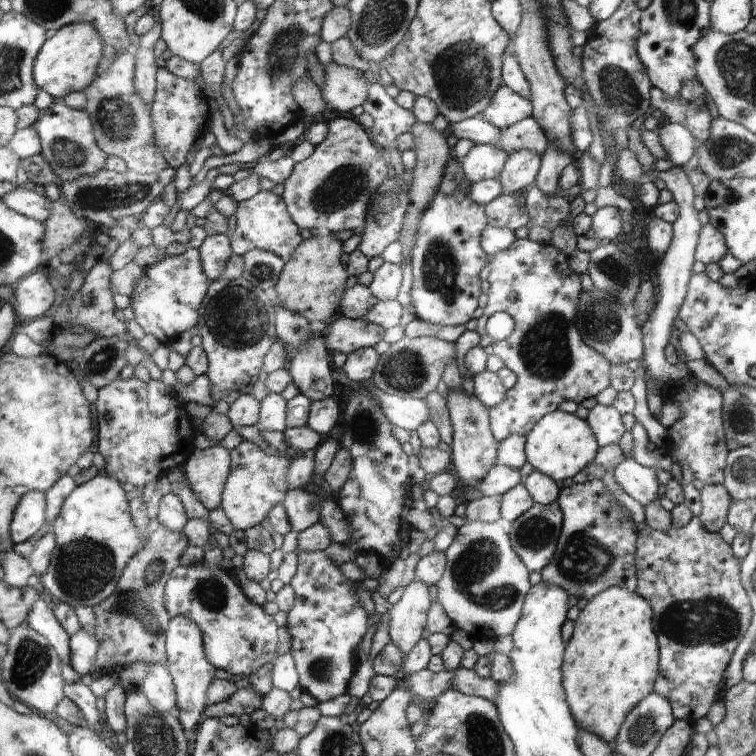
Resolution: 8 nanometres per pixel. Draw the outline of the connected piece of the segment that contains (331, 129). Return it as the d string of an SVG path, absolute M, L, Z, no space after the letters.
M338 117L327 123L328 134L324 142L315 146L312 155L294 165L292 174L288 177L282 190L282 200L289 210L290 218L302 227L302 230L317 229L322 233L339 234L343 236L361 234L364 232L366 222L366 206L370 195L386 178L388 168L386 162L380 158L378 148L374 148L373 138L360 128L360 124L352 118Z

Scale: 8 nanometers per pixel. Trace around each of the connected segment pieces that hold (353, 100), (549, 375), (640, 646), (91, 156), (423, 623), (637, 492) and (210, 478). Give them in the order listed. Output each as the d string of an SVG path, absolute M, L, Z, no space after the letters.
M332 61L326 64L324 70L324 86L322 98L328 107L338 112L350 112L354 106L366 102L366 82L360 76L358 69L339 65Z
M529 238L516 239L510 248L496 252L490 256L490 274L487 280L490 283L488 301L483 308L483 314L478 319L475 331L480 335L486 334L486 322L495 312L506 312L514 320L514 332L501 341L492 341L493 354L501 358L506 368L516 374L517 381L507 390L506 398L489 410L489 421L492 423L494 438L506 440L510 434L528 436L545 414L552 413L564 400L574 400L579 405L587 398L597 396L601 390L610 387L610 362L605 355L600 354L593 347L582 342L574 318L578 298L582 294L580 278L576 272L570 270L568 258L555 246L532 242Z
M611 586L591 598L576 618L569 645L566 646L562 682L566 698L579 728L588 728L592 734L613 745L626 714L650 692L658 678L659 644L652 628L652 607L635 591Z
M57 100L50 110L45 110L35 127L42 136L42 153L63 182L98 174L107 168L110 155L99 145L93 118L87 110L76 110L65 100Z
M410 582L404 594L388 612L387 621L390 640L407 655L420 640L427 628L428 609L433 601L426 584Z
M625 458L621 461L614 469L614 479L626 494L638 500L642 506L659 499L663 493L655 469L640 465L635 459Z
M220 444L207 449L198 448L183 470L194 488L194 496L206 510L213 511L221 506L225 482L232 472L230 451Z

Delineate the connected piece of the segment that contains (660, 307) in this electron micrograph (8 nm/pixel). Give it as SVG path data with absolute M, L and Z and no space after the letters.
M682 167L660 171L660 178L664 181L665 188L672 194L673 201L680 205L680 214L672 223L673 241L658 264L659 284L657 286L656 306L650 312L650 320L644 326L641 326L641 330L642 334L645 335L646 344L646 358L643 358L642 364L645 370L648 370L648 376L662 384L670 381L680 382L689 373L686 364L682 361L678 364L666 362L664 348L670 344L674 320L677 319L678 311L687 295L692 265L696 261L695 250L702 225L698 220L698 211L694 208L695 190L688 176L682 172Z

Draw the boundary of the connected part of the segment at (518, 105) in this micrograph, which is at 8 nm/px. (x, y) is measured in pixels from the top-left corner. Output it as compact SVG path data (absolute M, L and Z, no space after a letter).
M501 86L490 105L482 112L490 124L504 130L533 114L533 103L509 86Z

